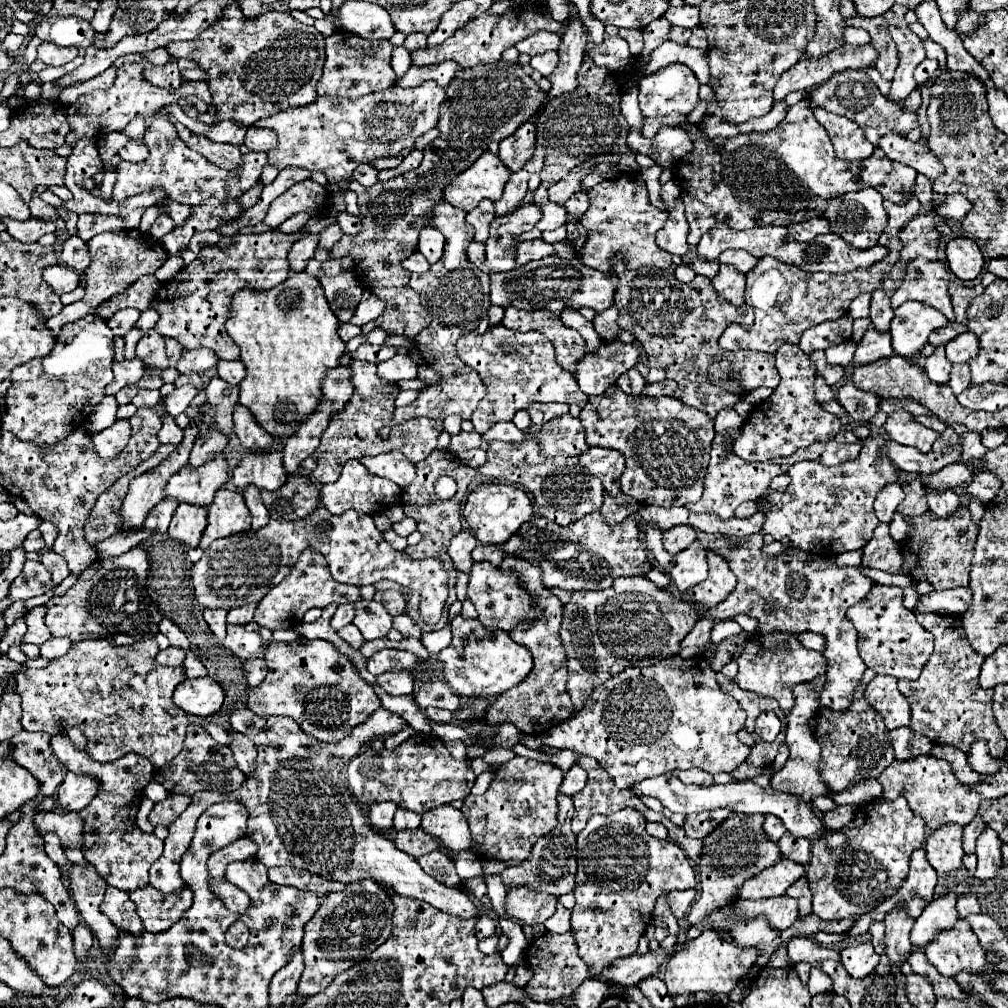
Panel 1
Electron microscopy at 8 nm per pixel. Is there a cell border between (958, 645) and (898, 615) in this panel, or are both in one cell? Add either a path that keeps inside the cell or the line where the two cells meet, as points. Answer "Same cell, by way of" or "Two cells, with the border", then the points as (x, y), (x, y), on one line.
Two cells, with the border (898, 680), (917, 680), (934, 653), (934, 636), (917, 621), (913, 611), (908, 611), (904, 607), (904, 589)

